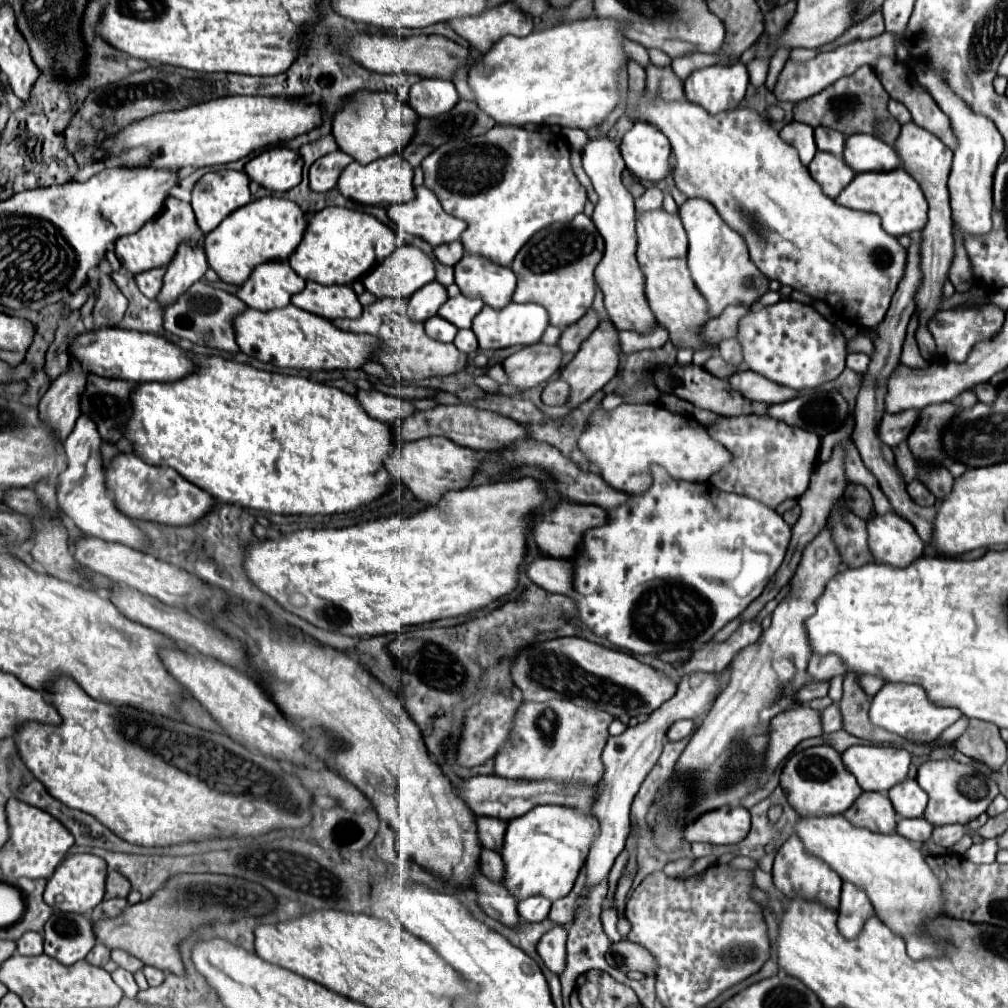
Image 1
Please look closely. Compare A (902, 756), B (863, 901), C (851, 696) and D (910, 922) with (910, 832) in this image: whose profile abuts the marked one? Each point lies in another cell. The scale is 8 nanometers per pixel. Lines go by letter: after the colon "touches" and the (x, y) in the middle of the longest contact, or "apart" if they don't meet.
A: apart
B: apart
C: apart
D: touches (907, 839)

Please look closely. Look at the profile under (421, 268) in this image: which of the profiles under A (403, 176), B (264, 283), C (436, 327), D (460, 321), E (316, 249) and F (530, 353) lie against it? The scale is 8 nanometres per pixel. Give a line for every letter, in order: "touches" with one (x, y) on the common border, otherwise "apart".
A: apart
B: apart
C: apart
D: apart
E: touches (382, 261)
F: apart

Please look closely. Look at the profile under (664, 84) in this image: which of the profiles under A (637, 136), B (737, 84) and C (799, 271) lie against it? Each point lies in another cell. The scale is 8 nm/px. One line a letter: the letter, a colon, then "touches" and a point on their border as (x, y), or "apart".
A: apart
B: touches (683, 90)
C: touches (662, 97)

